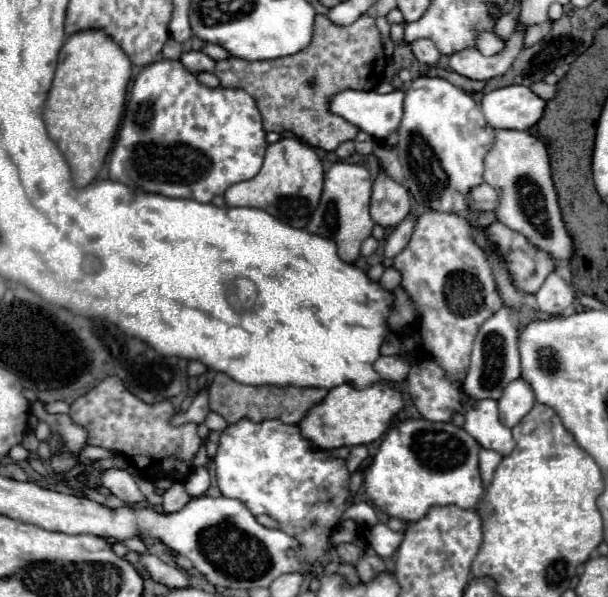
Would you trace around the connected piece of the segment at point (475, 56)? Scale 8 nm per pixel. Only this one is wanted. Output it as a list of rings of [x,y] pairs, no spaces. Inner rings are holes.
[[[518,26],[512,32],[508,46],[502,50],[502,54],[496,54],[492,58],[482,56],[478,50],[456,52],[450,56],[450,68],[470,80],[490,80],[494,76],[500,76],[508,70],[508,66],[512,64],[512,58],[516,58],[516,54],[520,52],[524,44],[524,34],[526,30]]]

